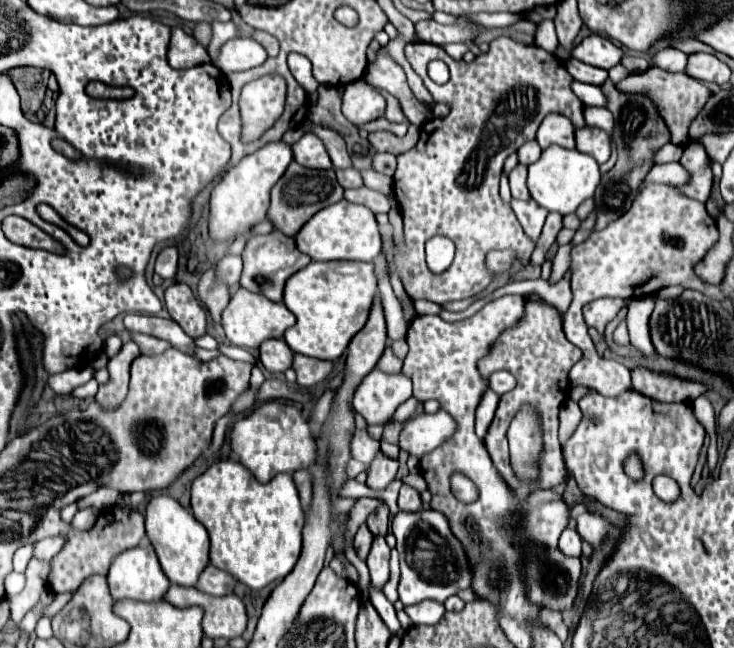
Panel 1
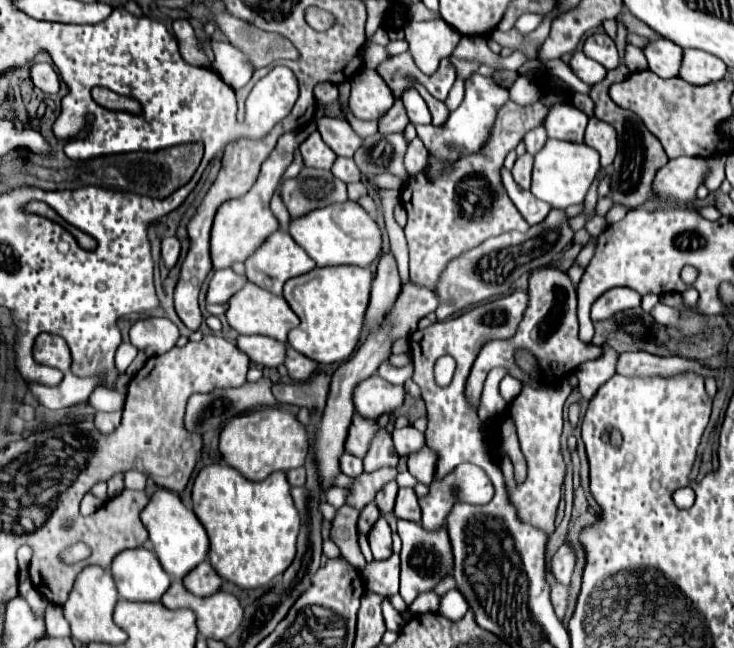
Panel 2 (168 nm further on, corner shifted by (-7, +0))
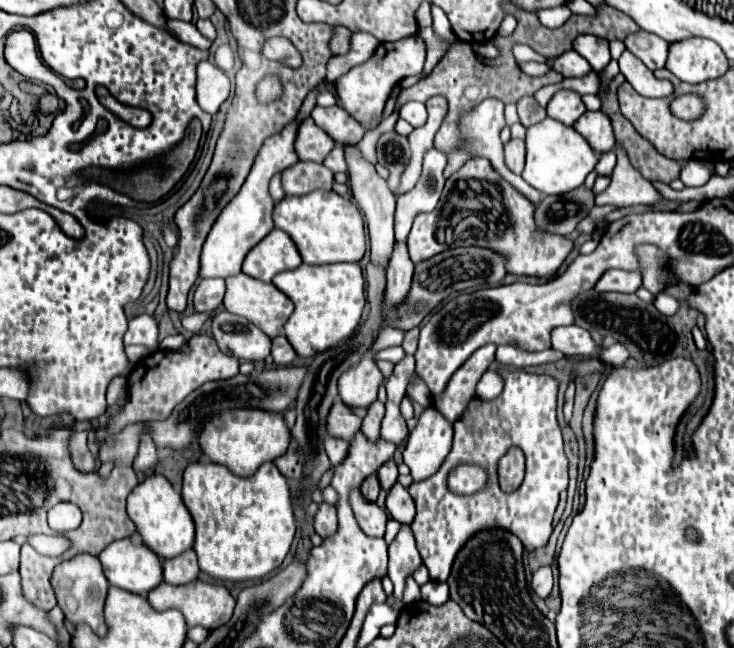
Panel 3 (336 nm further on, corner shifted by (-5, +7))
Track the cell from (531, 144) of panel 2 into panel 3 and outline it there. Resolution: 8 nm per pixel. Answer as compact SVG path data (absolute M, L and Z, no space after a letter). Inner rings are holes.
M523 96L517 100L517 112L519 112L519 118L521 118L521 124L525 128L541 122L547 114L545 114L545 108L541 108L537 104L537 100L533 96Z

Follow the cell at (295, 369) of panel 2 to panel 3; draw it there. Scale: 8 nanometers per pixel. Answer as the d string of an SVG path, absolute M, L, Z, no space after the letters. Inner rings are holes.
M275 336L273 340L273 346L271 346L271 356L273 356L273 362L277 366L289 366L293 360L295 360L295 350L291 348L291 344L287 342L285 336Z

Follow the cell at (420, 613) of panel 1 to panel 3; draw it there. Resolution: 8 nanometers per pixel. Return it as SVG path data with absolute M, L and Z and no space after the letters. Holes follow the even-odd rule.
M407 576L407 588L403 590L403 602L405 602L405 604L411 604L411 602L415 602L415 600L419 600L419 598L421 598L419 584L417 584L411 576Z

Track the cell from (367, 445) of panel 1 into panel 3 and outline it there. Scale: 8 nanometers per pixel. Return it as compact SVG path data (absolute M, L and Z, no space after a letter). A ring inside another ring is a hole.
M335 400L331 406L331 412L327 416L327 432L329 436L351 440L355 432L361 428L361 418L357 418L349 406L345 406L341 400Z

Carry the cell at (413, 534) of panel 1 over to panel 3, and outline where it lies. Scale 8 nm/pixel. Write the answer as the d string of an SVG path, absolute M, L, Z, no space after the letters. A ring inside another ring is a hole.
M403 526L397 538L389 544L389 572L387 576L391 578L395 586L395 596L401 602L403 598L403 588L405 588L405 578L411 576L419 566L421 566L421 556L415 548L415 538L409 526Z

